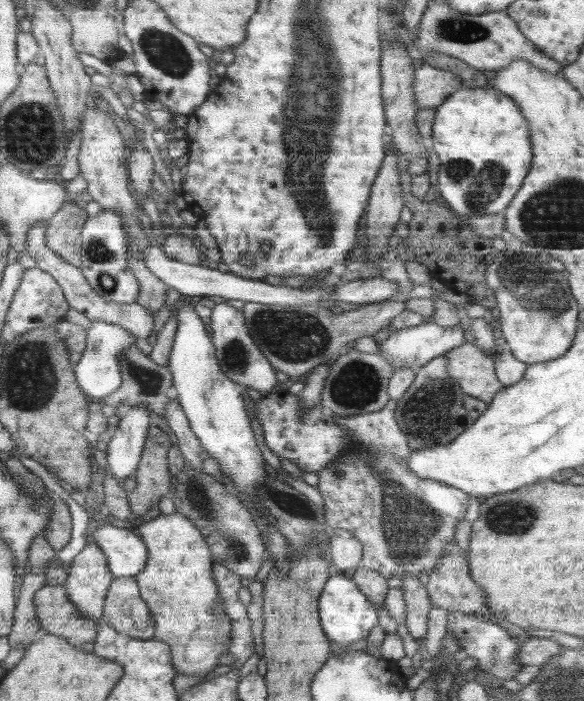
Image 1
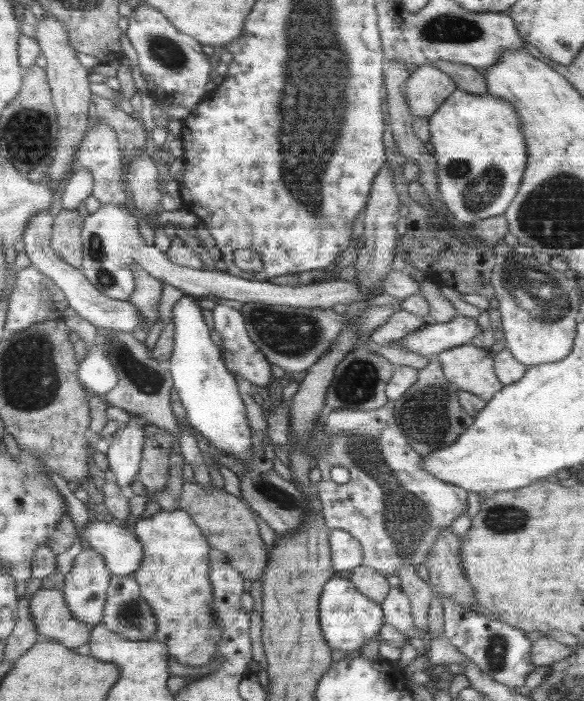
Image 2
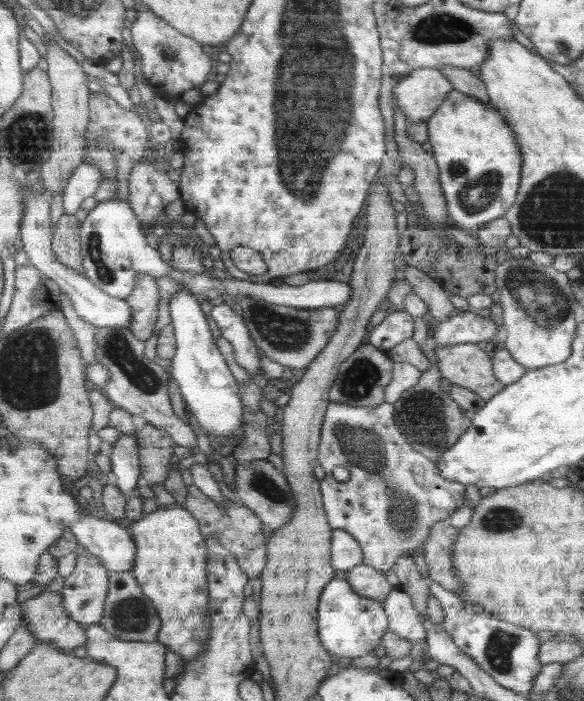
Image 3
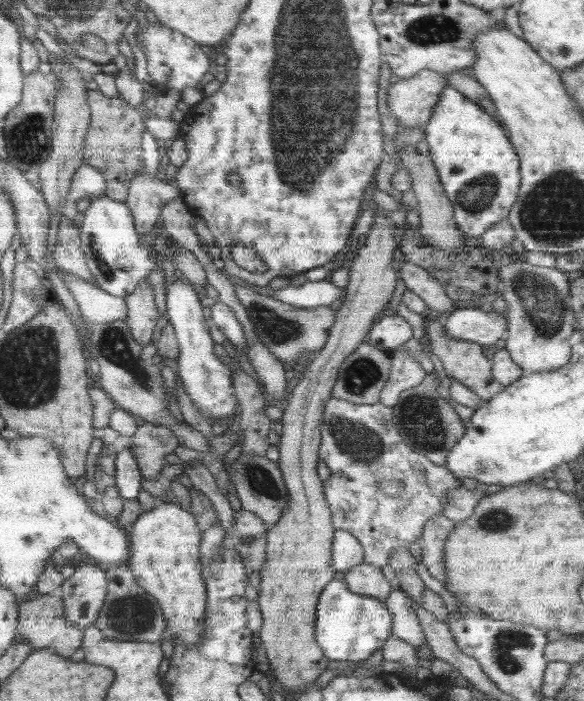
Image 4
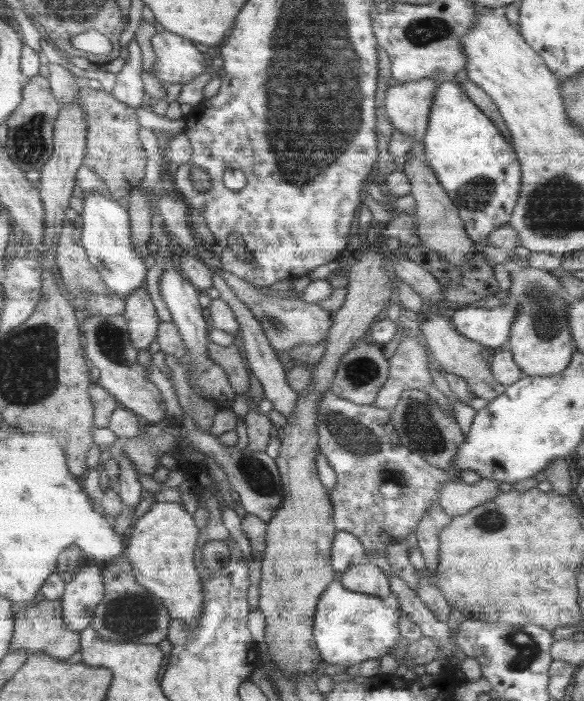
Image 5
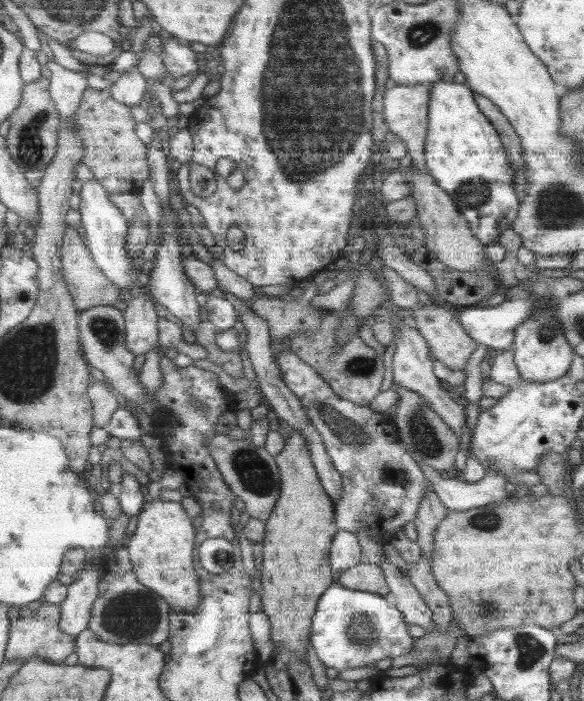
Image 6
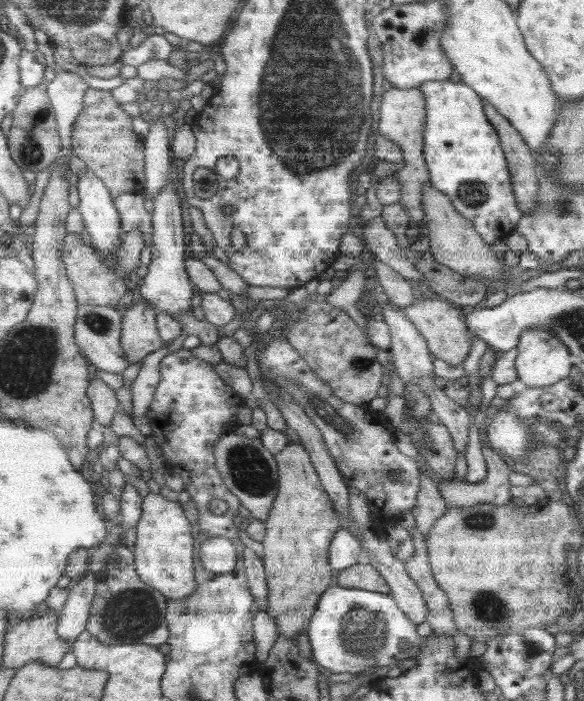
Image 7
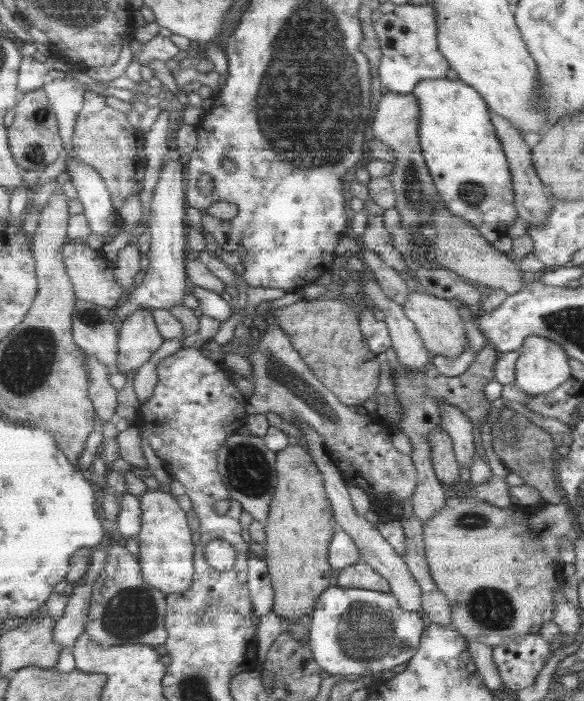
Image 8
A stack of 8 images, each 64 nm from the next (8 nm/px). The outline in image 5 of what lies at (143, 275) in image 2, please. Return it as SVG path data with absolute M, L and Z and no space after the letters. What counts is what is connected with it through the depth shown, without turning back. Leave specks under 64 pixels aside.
M141 286L124 298L124 320L132 345L138 350L148 349L157 335L160 321L148 291Z

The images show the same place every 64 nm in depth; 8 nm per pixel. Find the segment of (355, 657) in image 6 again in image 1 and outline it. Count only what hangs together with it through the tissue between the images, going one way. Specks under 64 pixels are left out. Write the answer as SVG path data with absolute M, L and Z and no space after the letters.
M343 573L330 576L329 583L325 584L320 599L320 618L325 636L338 647L346 648L360 639L367 638L370 631L378 624L380 607L369 601L369 598L358 589L350 575Z

